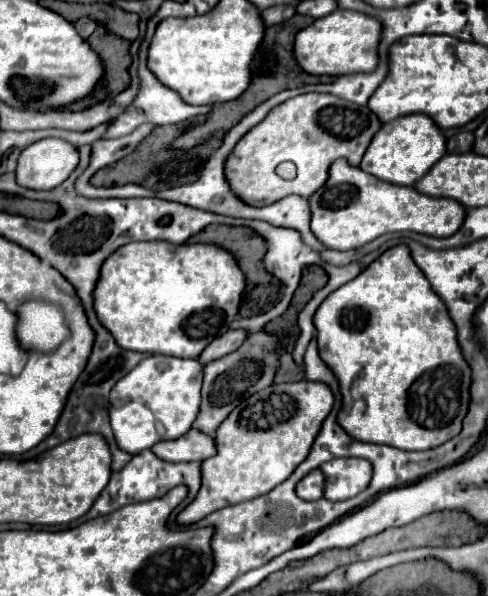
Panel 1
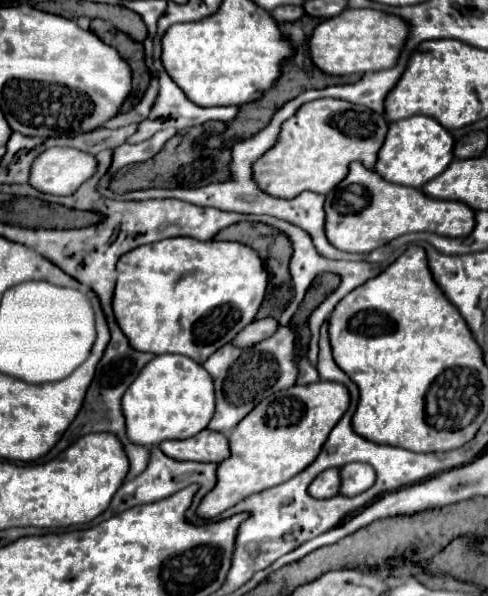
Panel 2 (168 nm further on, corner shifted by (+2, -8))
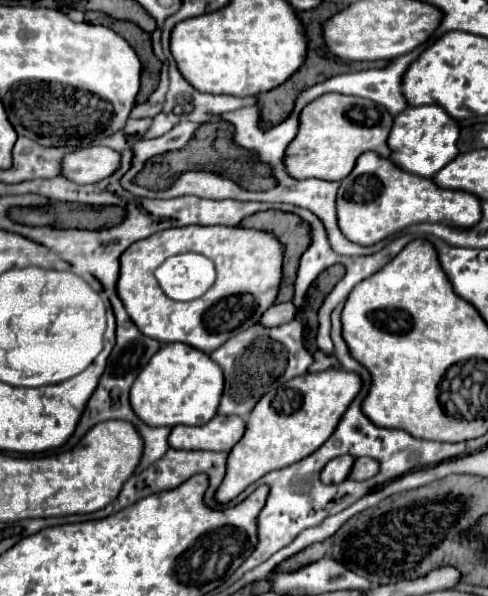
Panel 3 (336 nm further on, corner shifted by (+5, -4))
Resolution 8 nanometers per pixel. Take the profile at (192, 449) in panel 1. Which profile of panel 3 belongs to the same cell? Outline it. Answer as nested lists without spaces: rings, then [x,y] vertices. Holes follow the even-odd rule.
[[[214,416],[202,428],[172,428],[168,436],[170,448],[176,450],[208,450],[230,452],[244,434],[244,422],[238,416]]]

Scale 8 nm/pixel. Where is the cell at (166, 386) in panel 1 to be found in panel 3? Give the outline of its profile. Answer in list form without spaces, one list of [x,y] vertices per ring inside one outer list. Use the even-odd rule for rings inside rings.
[[[180,342],[164,344],[134,380],[130,404],[134,414],[148,426],[204,426],[216,416],[222,388],[222,370],[208,354]]]

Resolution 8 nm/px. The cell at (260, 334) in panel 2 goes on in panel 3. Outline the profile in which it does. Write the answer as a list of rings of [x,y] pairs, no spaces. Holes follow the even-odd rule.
[[[286,302],[286,304],[276,304],[276,306],[270,306],[264,314],[262,314],[262,320],[260,324],[264,328],[274,328],[278,324],[286,324],[294,318],[296,314],[296,308],[292,302]]]

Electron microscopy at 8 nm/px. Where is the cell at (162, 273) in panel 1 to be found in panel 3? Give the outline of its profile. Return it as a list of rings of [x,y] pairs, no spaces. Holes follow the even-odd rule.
[[[182,226],[162,230],[140,242],[134,242],[120,256],[118,298],[128,316],[144,336],[152,336],[162,344],[184,342],[210,354],[228,338],[258,324],[266,308],[272,306],[282,278],[282,244],[268,232],[230,228],[230,226]],[[180,252],[198,252],[210,258],[216,266],[214,286],[192,302],[176,302],[168,298],[154,270],[170,256]]]

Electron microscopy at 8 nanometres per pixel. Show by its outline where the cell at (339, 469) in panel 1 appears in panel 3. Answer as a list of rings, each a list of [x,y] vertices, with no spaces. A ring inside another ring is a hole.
[[[356,458],[352,472],[350,472],[350,480],[368,480],[378,472],[378,462],[372,458]]]

